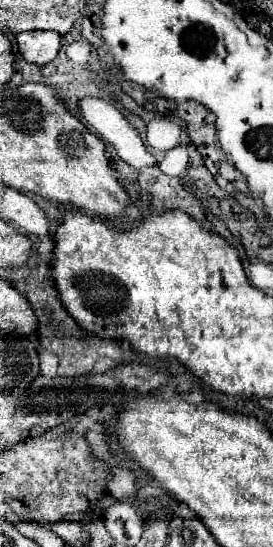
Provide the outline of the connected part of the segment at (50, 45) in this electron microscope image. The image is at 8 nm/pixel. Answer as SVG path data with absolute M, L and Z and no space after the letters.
M52 30L20 32L16 36L16 40L18 40L18 50L24 56L24 60L38 64L38 66L52 62L62 46L60 34L52 32Z

